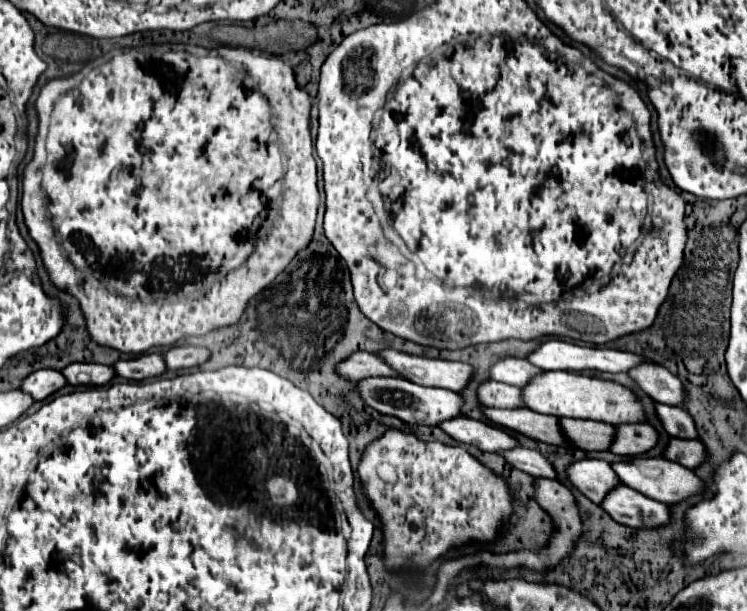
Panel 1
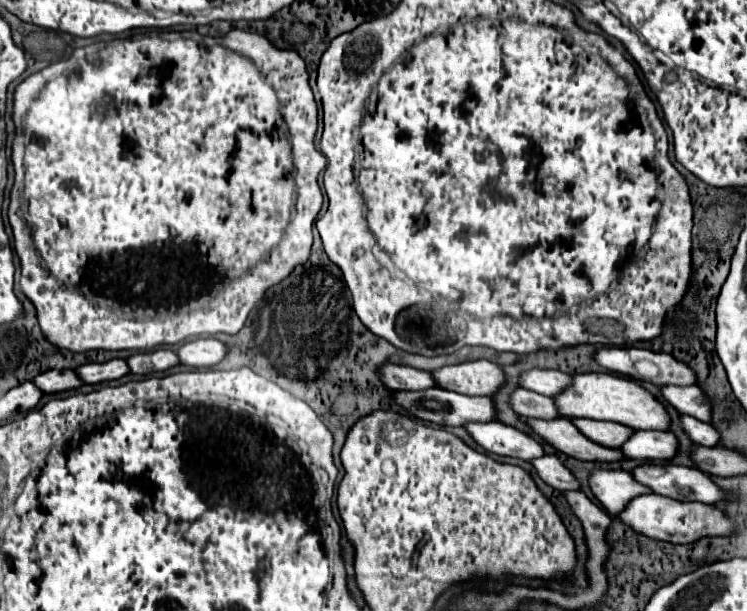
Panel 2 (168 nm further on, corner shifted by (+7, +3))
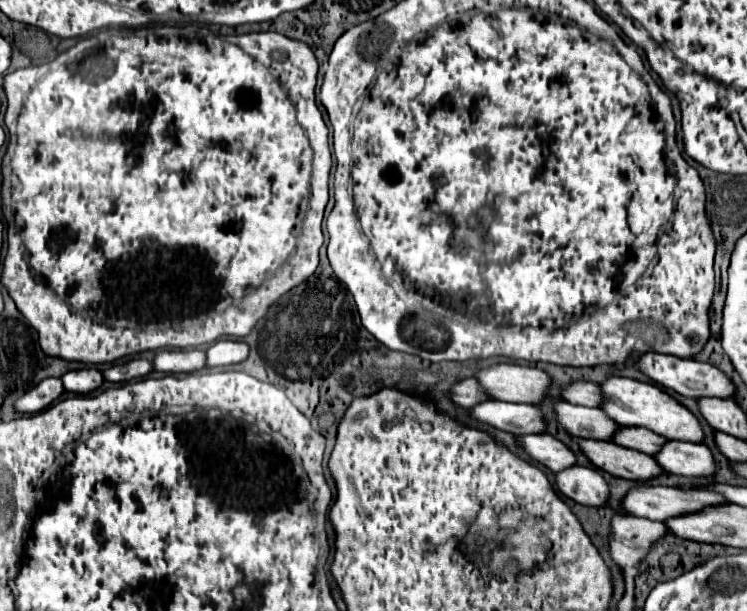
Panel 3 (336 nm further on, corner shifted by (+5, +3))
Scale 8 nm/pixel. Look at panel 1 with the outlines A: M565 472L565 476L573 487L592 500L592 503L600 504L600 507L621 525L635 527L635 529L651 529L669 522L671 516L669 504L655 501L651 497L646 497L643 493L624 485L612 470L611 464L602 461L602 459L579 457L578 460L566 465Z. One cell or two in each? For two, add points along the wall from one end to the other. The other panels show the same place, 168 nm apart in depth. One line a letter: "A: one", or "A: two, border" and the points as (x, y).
A: two, border (620, 482), (604, 495), (600, 504)

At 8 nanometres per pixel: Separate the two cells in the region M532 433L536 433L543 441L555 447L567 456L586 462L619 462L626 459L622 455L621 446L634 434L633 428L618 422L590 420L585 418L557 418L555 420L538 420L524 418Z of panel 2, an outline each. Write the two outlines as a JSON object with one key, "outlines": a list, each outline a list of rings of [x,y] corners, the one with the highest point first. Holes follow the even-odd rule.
{"outlines":[[[[524,418],[532,433],[536,433],[543,441],[555,447],[557,451],[567,456],[586,462],[619,462],[626,459],[620,449],[601,447],[582,435],[574,427],[571,418],[557,418],[555,420],[538,420]]],[[[575,418],[572,422],[582,435],[596,444],[601,444],[601,447],[621,449],[622,444],[634,434],[633,428],[618,422],[585,418]]]]}

